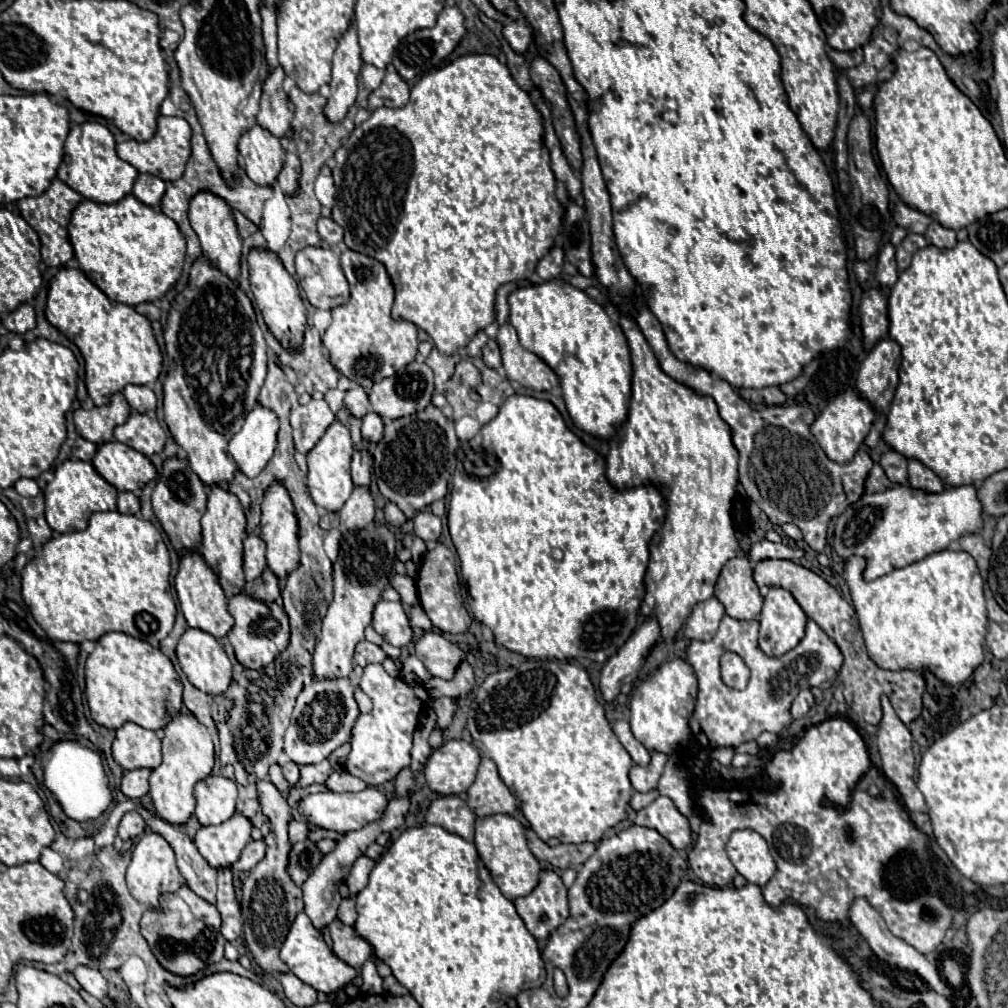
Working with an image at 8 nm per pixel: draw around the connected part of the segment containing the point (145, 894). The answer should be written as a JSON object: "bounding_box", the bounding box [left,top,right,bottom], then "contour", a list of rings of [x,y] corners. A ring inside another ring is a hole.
{"bounding_box":[127,831,183,909],"contour":[[[147,831],[139,839],[139,843],[133,847],[131,863],[127,867],[127,885],[129,885],[131,895],[151,909],[159,909],[161,893],[173,893],[183,885],[183,877],[179,875],[179,869],[175,863],[175,853],[173,853],[171,845],[159,833]]]}

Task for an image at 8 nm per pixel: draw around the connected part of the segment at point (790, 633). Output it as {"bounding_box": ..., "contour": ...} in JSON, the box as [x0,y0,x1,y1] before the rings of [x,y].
{"bounding_box":[759,587,807,657],"contour":[[[771,587],[763,599],[759,623],[759,649],[765,655],[781,657],[803,639],[807,615],[787,589]]]}

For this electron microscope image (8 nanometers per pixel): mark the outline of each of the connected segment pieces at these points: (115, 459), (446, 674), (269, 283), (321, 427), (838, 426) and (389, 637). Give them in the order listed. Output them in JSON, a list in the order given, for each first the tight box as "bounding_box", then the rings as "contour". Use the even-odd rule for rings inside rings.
[{"bounding_box":[93,441,157,491],"contour":[[[119,441],[99,445],[93,467],[117,491],[135,491],[157,475],[153,463],[145,455]]]},{"bounding_box":[415,631,465,679],"contour":[[[425,631],[415,641],[415,655],[423,661],[433,677],[441,679],[451,679],[459,663],[465,659],[465,651],[435,631]]]},{"bounding_box":[247,247,307,349],"contour":[[[259,247],[251,249],[247,255],[247,265],[249,265],[251,291],[255,295],[257,307],[261,309],[269,331],[281,341],[283,347],[299,349],[299,345],[303,341],[303,331],[307,325],[307,319],[305,319],[307,311],[299,297],[299,287],[297,287],[295,279],[283,267],[279,255],[273,251],[267,251],[267,249],[259,249]]]},{"bounding_box":[291,397,335,455],"contour":[[[311,397],[309,403],[295,405],[291,409],[291,427],[293,427],[295,449],[299,453],[307,455],[333,421],[335,421],[335,413],[329,409],[325,399]]]},{"bounding_box":[811,389,875,463],"contour":[[[849,389],[849,391],[841,393],[841,395],[837,395],[819,413],[819,417],[811,425],[811,433],[815,435],[819,447],[823,447],[825,455],[831,461],[835,461],[835,463],[849,463],[853,459],[853,455],[857,453],[859,445],[863,443],[863,439],[867,437],[873,419],[875,419],[875,411],[871,409],[871,405],[865,399],[861,399],[855,389]]]},{"bounding_box":[373,601,413,647],"contour":[[[379,601],[373,609],[373,629],[393,647],[405,647],[413,639],[413,631],[401,603]]]}]

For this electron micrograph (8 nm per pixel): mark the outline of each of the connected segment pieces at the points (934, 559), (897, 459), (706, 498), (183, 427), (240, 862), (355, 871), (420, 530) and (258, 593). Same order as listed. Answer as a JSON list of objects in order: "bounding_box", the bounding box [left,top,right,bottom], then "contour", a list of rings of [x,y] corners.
[{"bounding_box":[843,551,987,685],"contour":[[[939,551],[927,555],[917,563],[891,571],[891,575],[879,577],[875,581],[863,581],[861,571],[865,567],[865,559],[851,557],[843,567],[843,577],[849,585],[855,611],[859,617],[859,625],[865,637],[865,647],[869,659],[889,671],[931,671],[941,683],[945,685],[961,685],[965,683],[971,673],[983,663],[983,643],[987,635],[987,609],[985,609],[985,595],[983,595],[983,579],[973,557],[965,551]]]},{"bounding_box":[879,449,907,485],"contour":[[[889,449],[887,453],[883,453],[879,463],[881,463],[885,475],[889,477],[889,481],[893,481],[897,485],[907,485],[907,459],[903,455]]]},{"bounding_box":[607,315,739,643],"contour":[[[621,315],[621,329],[627,337],[631,349],[631,365],[633,365],[633,381],[631,381],[631,401],[629,401],[629,417],[619,427],[617,435],[609,443],[607,455],[607,479],[609,483],[623,491],[627,487],[639,485],[657,485],[667,503],[667,517],[663,527],[651,539],[649,547],[649,565],[645,573],[645,597],[641,601],[639,613],[645,619],[657,619],[661,633],[659,643],[675,639],[681,625],[689,617],[691,609],[713,597],[713,587],[719,577],[721,567],[737,557],[739,543],[735,539],[735,531],[731,525],[731,499],[737,487],[737,459],[739,453],[731,441],[729,425],[719,417],[717,405],[711,397],[701,397],[689,387],[673,381],[665,375],[645,341],[637,323],[625,315]]]},{"bounding_box":[163,255,267,485],"contour":[[[201,255],[193,261],[189,271],[189,281],[185,289],[173,299],[169,319],[165,329],[165,353],[171,359],[169,373],[163,387],[163,413],[165,423],[177,441],[187,451],[191,469],[201,481],[211,485],[227,485],[237,467],[227,451],[229,439],[243,427],[245,417],[257,403],[259,389],[263,387],[267,375],[267,343],[257,325],[253,305],[245,291],[211,265],[211,261]]]},{"bounding_box":[231,841,265,871],"contour":[[[249,841],[241,853],[241,857],[231,865],[235,871],[251,871],[265,857],[263,841]]]},{"bounding_box":[347,855,375,893],"contour":[[[361,855],[353,865],[351,865],[351,871],[349,871],[349,877],[347,877],[347,887],[351,893],[359,893],[365,885],[367,885],[367,879],[369,879],[369,873],[373,869],[375,861]]]},{"bounding_box":[413,511,441,541],"contour":[[[421,511],[413,519],[413,529],[415,535],[421,537],[423,541],[437,541],[441,535],[441,519],[431,511]]]},{"bounding_box":[243,569,279,601],"contour":[[[265,569],[259,579],[245,583],[243,591],[259,601],[275,601],[279,597],[279,579],[271,569]]]}]

